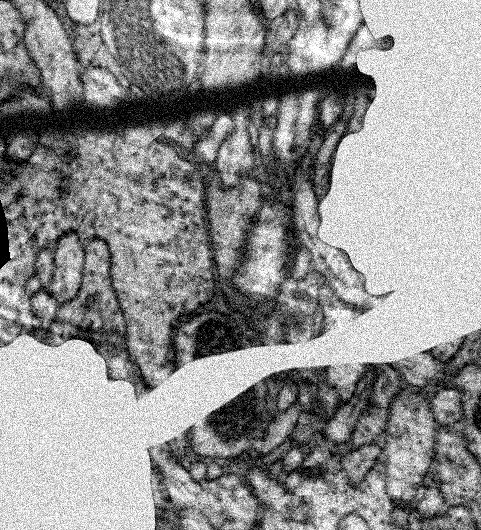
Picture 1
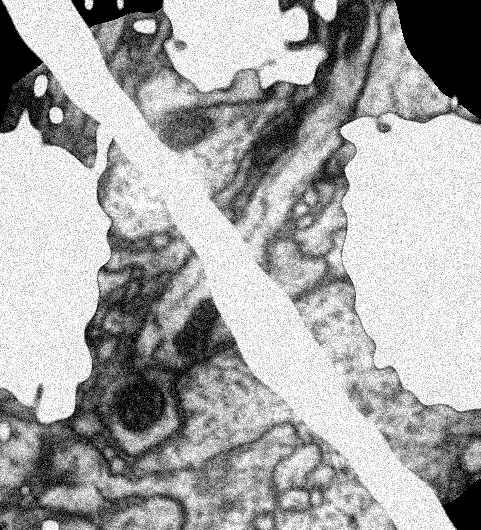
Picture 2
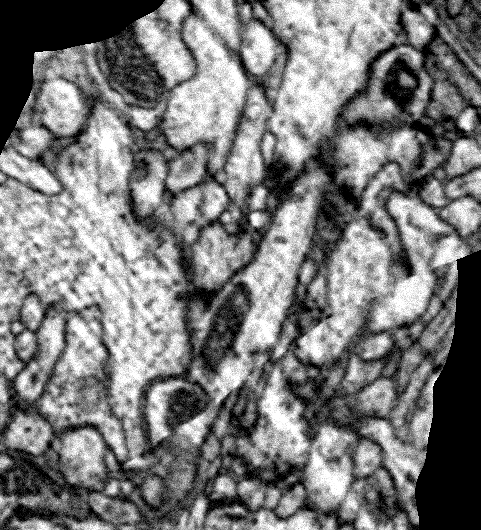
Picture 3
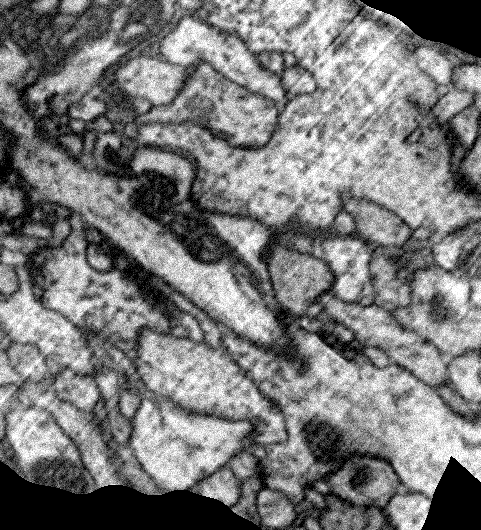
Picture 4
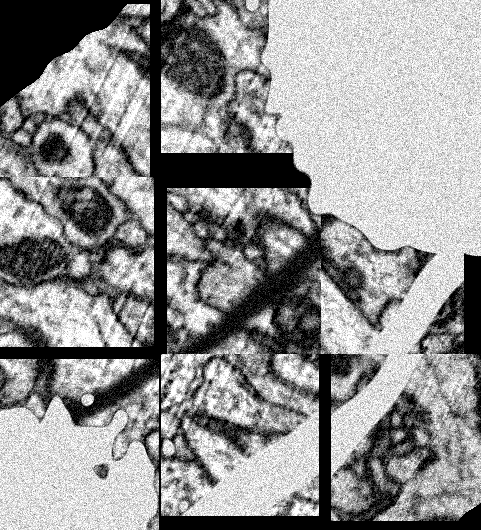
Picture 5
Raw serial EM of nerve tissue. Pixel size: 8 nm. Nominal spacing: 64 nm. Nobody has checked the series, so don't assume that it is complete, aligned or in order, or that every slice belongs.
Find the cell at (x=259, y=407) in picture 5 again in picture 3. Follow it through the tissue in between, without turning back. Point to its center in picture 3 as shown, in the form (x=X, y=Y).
(x=84, y=357)

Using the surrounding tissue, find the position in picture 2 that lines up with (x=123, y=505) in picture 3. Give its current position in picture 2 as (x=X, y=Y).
(x=100, y=464)

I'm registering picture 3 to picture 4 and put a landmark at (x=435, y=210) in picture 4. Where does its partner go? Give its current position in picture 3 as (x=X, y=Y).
(x=113, y=140)

